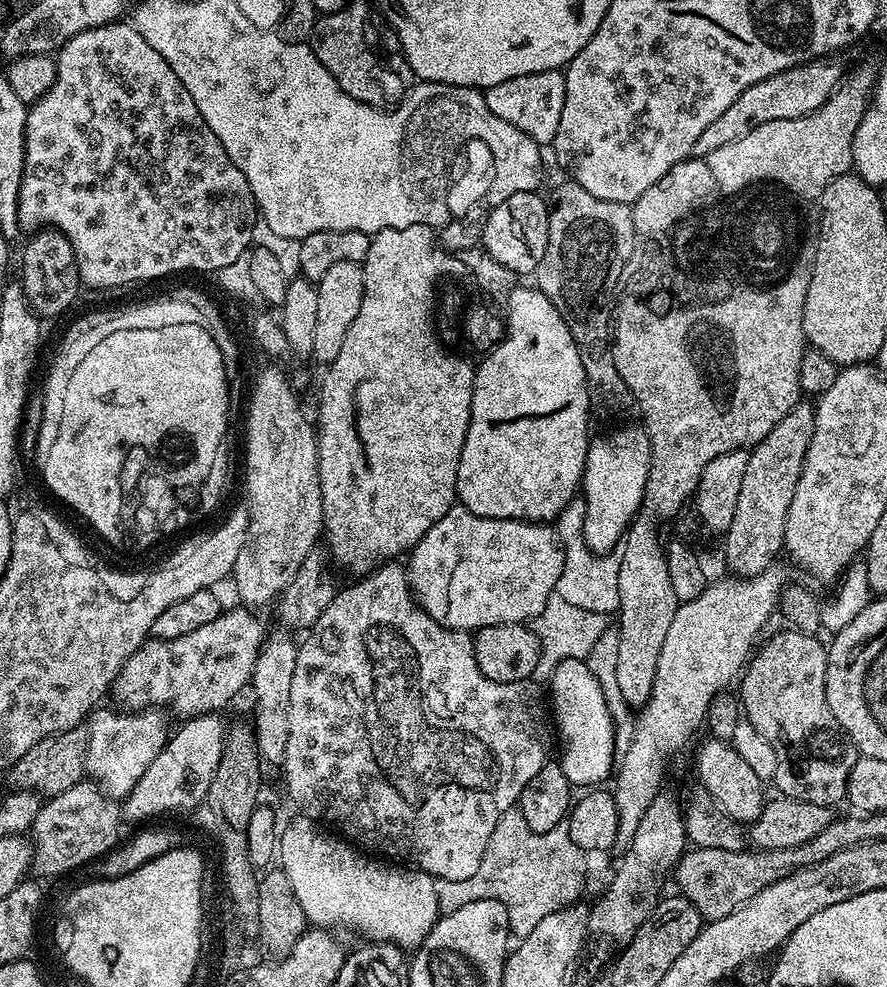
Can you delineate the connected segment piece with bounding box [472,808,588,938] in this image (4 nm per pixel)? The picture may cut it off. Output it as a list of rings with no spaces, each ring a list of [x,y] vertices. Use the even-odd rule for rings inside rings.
[[[515,808],[498,818],[498,826],[494,826],[494,840],[500,840],[500,844],[490,850],[490,864],[482,862],[482,866],[478,866],[478,874],[482,874],[474,875],[472,886],[478,886],[478,898],[474,898],[474,902],[502,902],[502,906],[506,906],[508,911],[508,927],[513,937],[529,936],[538,922],[546,918],[546,914],[554,914],[558,909],[566,908],[581,899],[584,879],[588,876],[588,864],[584,861],[587,860],[585,852],[574,846],[567,823],[559,824],[554,830],[544,833],[534,832],[526,826],[526,818],[522,818],[519,809]],[[488,870],[492,882],[476,882],[476,878],[484,878]]]

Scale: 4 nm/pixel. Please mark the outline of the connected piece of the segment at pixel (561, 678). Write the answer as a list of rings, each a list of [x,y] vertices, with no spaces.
[[[567,660],[566,662],[558,662],[558,666],[554,670],[554,674],[550,678],[550,685],[552,684],[552,696],[550,692],[550,716],[554,721],[554,728],[560,731],[560,744],[564,749],[561,750],[560,756],[558,756],[558,763],[562,766],[562,770],[566,774],[566,778],[568,779],[568,783],[575,786],[580,790],[588,790],[593,786],[600,786],[604,779],[611,777],[614,772],[614,761],[618,756],[618,748],[616,752],[616,728],[612,725],[612,712],[608,709],[608,704],[604,701],[604,696],[606,696],[605,688],[600,685],[600,680],[592,673],[591,667],[584,660]]]

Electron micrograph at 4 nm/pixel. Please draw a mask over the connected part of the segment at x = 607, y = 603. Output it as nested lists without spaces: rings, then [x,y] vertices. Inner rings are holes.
[[[582,496],[572,499],[562,510],[555,522],[556,535],[564,547],[562,574],[556,583],[555,595],[573,603],[574,606],[588,610],[590,613],[611,615],[620,607],[618,598],[618,566],[619,557],[612,554],[599,555],[591,551],[583,536],[586,502]]]

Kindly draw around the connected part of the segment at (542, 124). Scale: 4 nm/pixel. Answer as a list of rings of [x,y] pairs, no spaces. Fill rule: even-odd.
[[[546,70],[538,74],[522,74],[518,78],[506,78],[498,86],[490,86],[484,92],[486,104],[492,114],[498,114],[502,122],[510,122],[522,134],[541,146],[551,145],[558,134],[558,122],[562,122],[562,105],[566,103],[566,78],[563,71]]]

